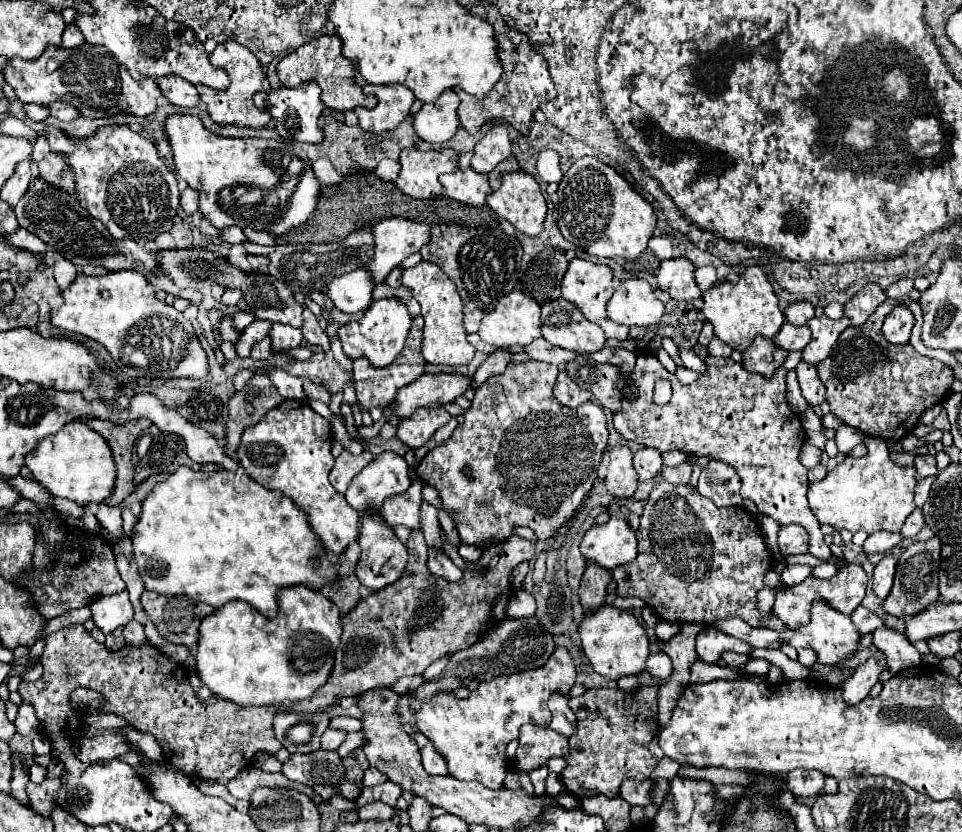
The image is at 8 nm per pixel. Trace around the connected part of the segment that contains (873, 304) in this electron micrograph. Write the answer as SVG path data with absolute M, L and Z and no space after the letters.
M867 283L857 295L845 303L845 317L851 319L851 325L861 325L865 319L887 299L885 291L877 283Z

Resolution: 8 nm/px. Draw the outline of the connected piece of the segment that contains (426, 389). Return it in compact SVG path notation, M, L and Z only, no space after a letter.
M421 375L409 383L409 387L401 387L401 391L397 391L393 407L397 411L397 417L411 417L417 407L441 407L463 395L469 387L469 375Z

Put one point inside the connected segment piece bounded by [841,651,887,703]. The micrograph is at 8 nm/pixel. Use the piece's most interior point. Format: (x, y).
(858, 687)

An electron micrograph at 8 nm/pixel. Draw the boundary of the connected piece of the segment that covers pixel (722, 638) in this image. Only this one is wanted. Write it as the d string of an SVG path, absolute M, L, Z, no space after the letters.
M705 627L697 635L697 657L703 663L715 663L725 651L731 651L731 635L715 629Z

